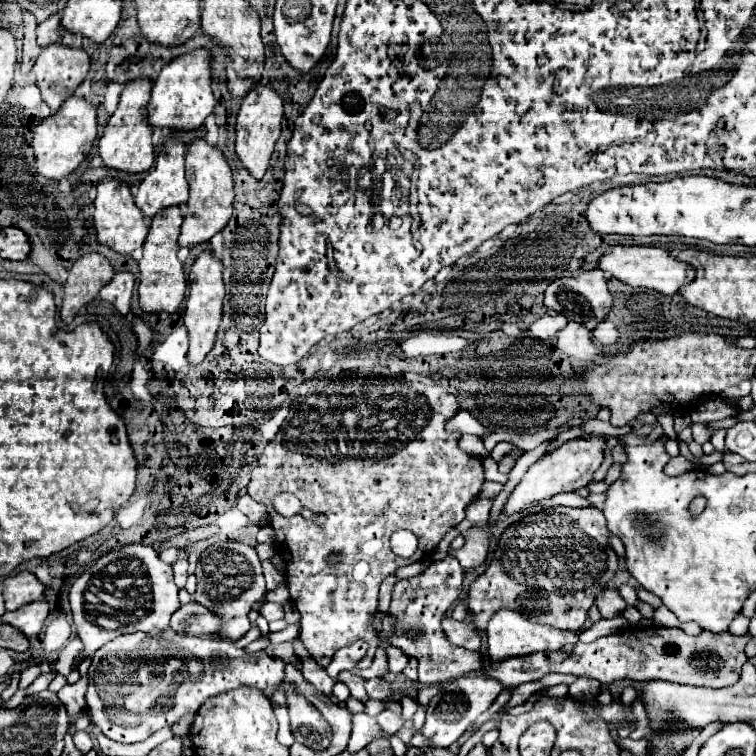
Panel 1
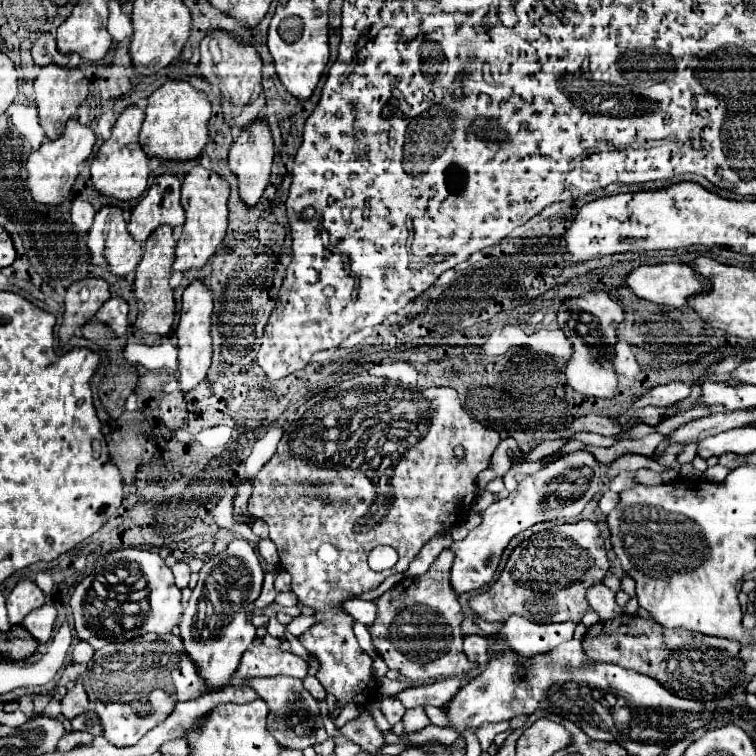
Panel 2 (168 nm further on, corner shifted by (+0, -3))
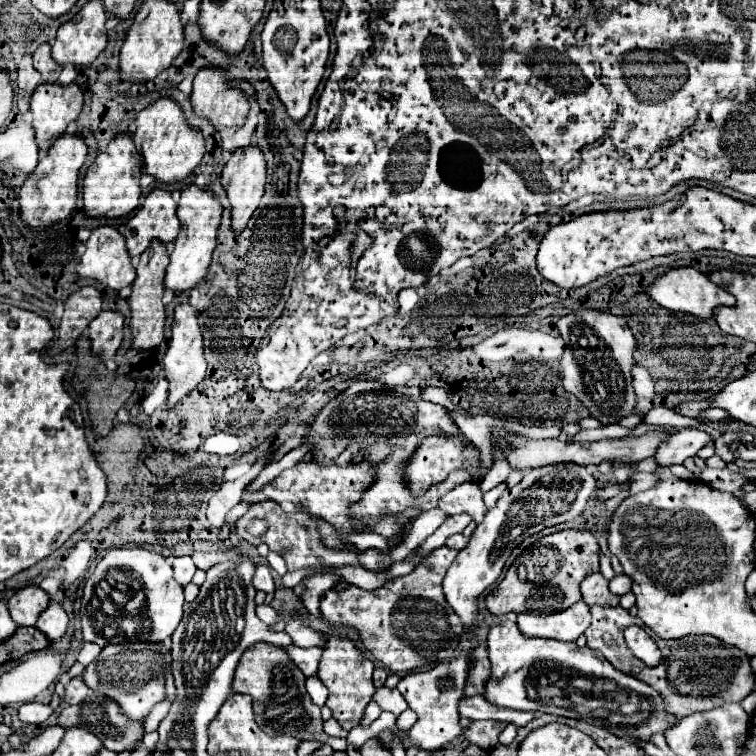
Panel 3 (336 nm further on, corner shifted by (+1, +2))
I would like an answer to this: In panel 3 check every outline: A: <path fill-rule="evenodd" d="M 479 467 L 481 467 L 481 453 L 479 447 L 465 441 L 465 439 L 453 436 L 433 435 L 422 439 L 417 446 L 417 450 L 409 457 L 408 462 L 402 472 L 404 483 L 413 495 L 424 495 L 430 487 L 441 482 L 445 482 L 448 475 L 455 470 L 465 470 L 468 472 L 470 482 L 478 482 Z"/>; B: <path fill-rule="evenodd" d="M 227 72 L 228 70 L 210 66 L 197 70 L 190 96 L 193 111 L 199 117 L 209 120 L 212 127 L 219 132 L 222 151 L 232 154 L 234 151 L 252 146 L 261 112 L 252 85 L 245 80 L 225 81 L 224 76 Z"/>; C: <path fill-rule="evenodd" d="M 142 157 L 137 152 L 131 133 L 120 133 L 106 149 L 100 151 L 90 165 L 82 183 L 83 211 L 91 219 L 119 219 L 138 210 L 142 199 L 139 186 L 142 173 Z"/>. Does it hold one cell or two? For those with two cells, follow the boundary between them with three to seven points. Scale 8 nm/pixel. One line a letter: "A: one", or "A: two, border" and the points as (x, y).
A: one
B: one
C: one

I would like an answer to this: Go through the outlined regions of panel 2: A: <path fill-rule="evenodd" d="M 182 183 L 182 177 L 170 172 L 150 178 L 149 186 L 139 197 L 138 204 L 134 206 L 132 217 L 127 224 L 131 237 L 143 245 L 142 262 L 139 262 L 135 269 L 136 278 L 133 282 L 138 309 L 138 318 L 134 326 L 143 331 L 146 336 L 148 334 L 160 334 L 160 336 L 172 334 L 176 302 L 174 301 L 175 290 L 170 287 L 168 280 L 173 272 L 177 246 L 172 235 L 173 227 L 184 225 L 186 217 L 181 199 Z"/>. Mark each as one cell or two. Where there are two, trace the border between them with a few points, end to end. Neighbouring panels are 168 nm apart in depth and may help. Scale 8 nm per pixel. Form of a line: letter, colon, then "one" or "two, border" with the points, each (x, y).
A: two, border (172, 227), (167, 223), (162, 223), (141, 243)

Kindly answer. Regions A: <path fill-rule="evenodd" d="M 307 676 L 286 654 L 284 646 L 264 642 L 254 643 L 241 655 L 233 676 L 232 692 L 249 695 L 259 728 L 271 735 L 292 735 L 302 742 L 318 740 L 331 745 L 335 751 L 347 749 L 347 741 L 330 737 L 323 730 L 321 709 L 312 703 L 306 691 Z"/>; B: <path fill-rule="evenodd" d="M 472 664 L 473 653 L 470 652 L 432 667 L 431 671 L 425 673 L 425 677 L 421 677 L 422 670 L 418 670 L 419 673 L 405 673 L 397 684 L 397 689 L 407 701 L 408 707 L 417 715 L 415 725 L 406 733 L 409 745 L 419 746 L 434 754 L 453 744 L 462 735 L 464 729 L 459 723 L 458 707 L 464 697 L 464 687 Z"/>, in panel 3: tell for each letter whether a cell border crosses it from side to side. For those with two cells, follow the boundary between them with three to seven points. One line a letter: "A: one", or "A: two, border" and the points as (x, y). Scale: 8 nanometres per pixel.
A: one
B: one

